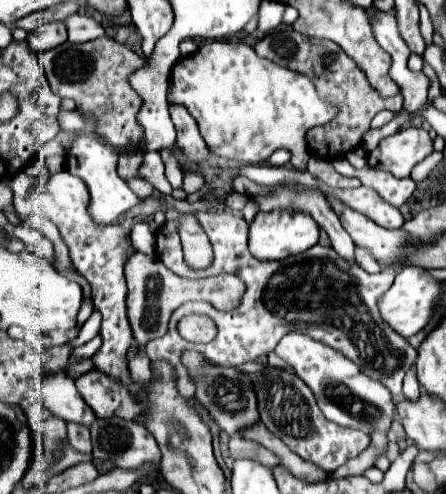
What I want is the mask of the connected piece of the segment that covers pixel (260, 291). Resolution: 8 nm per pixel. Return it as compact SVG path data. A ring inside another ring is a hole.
M197 212L193 215L202 224L213 244L213 264L207 270L189 268L181 252L179 226L177 222L169 220L157 232L155 250L159 260L171 272L183 278L207 278L221 272L237 274L247 284L247 290L241 304L231 312L221 312L209 302L181 304L169 320L167 334L145 344L147 356L151 360L167 360L173 366L179 394L183 394L185 398L193 396L193 380L179 360L183 350L199 350L213 364L241 366L245 362L267 356L271 350L275 350L275 346L287 332L303 332L317 342L329 344L331 348L345 352L349 358L361 364L361 372L373 376L375 380L381 380L391 394L401 392L403 376L415 364L417 350L403 336L393 332L393 328L389 328L377 312L377 298L393 284L393 278L397 274L393 266L381 268L379 274L369 274L357 262L345 258L341 260L341 256L333 248L325 248L319 244L315 244L303 254L285 260L257 260L247 250L247 222L241 216L235 216L231 212ZM185 314L211 316L219 328L215 340L209 344L191 344L183 340L177 332L177 322Z

